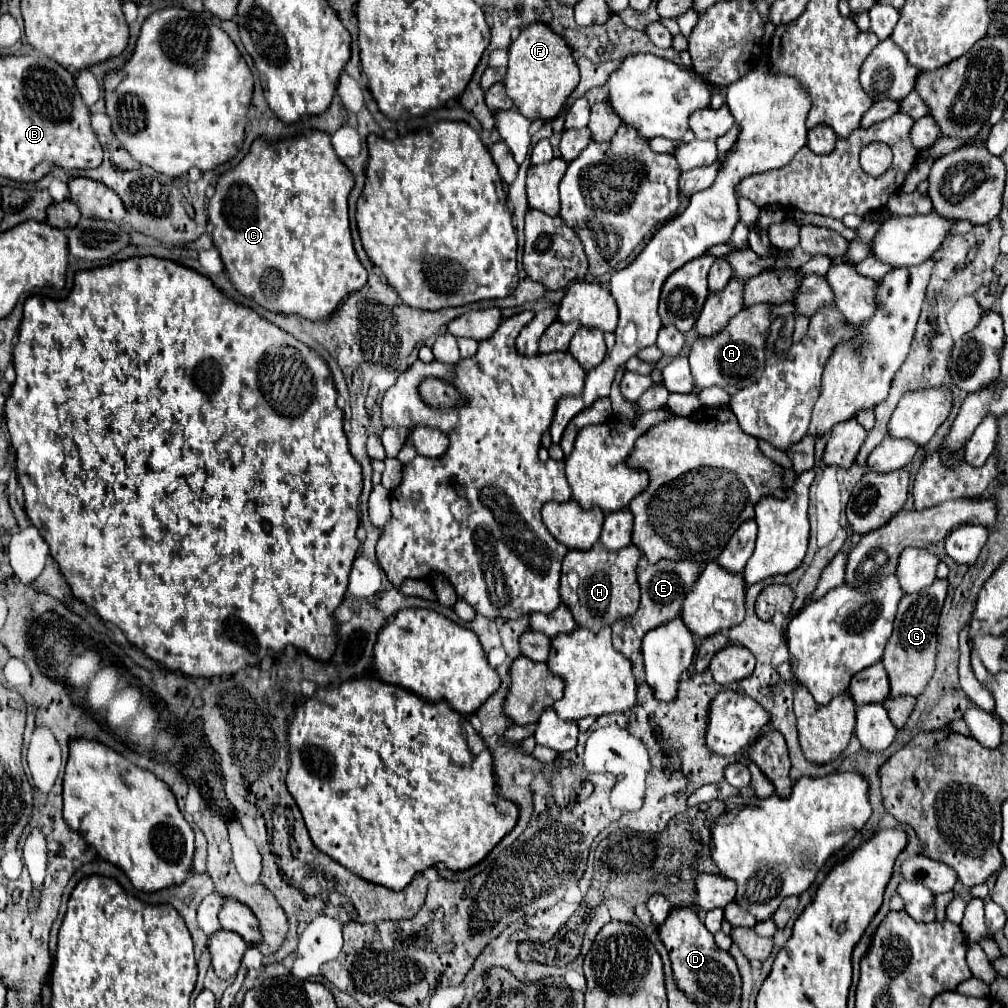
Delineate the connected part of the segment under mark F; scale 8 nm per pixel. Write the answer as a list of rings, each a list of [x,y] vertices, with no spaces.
[[[547,24],[527,26],[509,48],[509,66],[505,76],[505,88],[515,102],[519,114],[529,120],[553,120],[569,94],[579,84],[579,68],[571,56],[567,42],[555,34]]]

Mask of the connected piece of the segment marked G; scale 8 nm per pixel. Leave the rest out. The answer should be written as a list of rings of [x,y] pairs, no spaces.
[[[935,580],[925,590],[905,594],[901,598],[895,618],[895,628],[885,646],[885,654],[881,660],[889,674],[891,696],[901,696],[901,694],[919,696],[927,686],[927,682],[931,680],[935,670],[935,654],[937,654],[937,624],[945,594],[947,594],[947,580]]]

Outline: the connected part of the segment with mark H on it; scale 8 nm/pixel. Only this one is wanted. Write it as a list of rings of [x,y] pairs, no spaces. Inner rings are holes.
[[[597,542],[589,550],[569,550],[563,560],[561,574],[561,600],[569,606],[579,626],[587,626],[589,630],[601,630],[605,624],[613,624],[623,616],[635,614],[639,606],[639,586],[635,566],[641,558],[641,552],[631,544],[623,550],[607,550],[601,542]],[[571,572],[579,578],[571,582]]]

